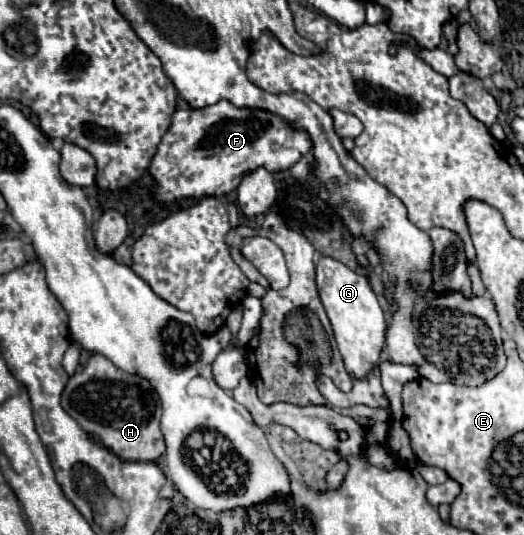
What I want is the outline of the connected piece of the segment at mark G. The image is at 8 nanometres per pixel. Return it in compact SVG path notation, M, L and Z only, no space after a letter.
M326 255L316 257L316 287L322 305L328 313L328 319L332 323L334 339L346 363L346 371L362 379L372 371L374 363L380 361L380 353L386 337L386 317L378 303L378 297L372 291L366 275L360 275L350 267L346 267L344 263Z

